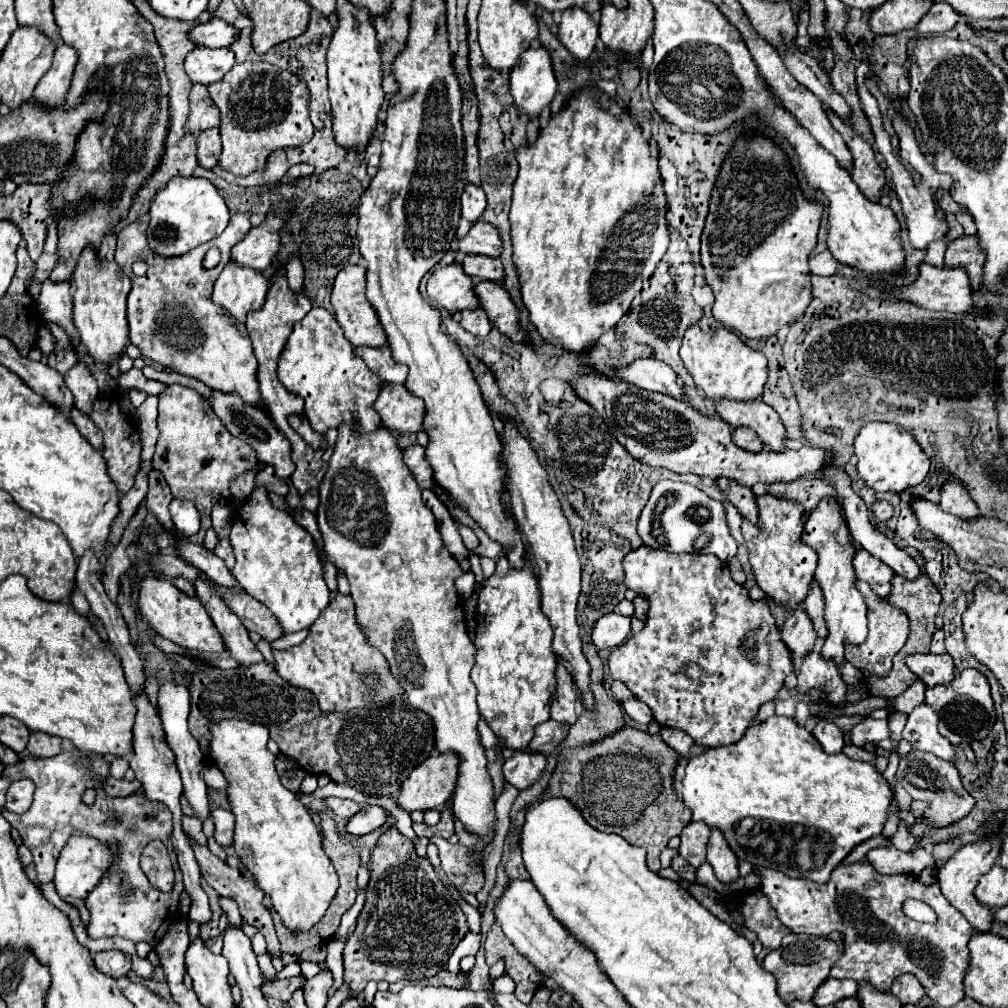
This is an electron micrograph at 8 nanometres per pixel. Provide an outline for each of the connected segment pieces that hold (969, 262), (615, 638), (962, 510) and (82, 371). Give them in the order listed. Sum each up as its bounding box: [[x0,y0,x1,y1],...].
[[946,235,984,289],[590,613,630,649],[940,479,980,519],[64,361,98,415]]

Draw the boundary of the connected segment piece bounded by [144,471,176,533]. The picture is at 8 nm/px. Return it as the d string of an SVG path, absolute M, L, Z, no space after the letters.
M152 471L150 473L150 487L148 487L148 495L146 495L144 503L168 533L176 533L168 509L170 501L172 501L172 493L168 489L168 483L164 481L164 475L160 471Z

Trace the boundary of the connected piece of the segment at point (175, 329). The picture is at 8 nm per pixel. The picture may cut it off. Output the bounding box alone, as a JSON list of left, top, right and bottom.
[116,213,266,409]

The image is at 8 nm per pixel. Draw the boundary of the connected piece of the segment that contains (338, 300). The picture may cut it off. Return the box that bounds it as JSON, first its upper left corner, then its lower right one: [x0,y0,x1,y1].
[332,265,388,347]

